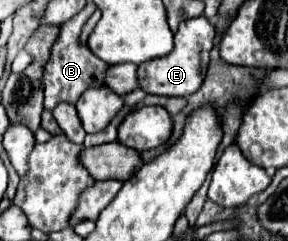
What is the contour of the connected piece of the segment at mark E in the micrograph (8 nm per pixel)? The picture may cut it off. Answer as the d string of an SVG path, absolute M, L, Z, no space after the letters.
M190 18L184 20L174 34L174 48L170 54L162 58L154 58L148 62L142 62L138 66L138 84L146 94L158 94L158 96L190 96L196 92L206 76L208 58L212 50L212 40L216 36L214 26L204 18Z

